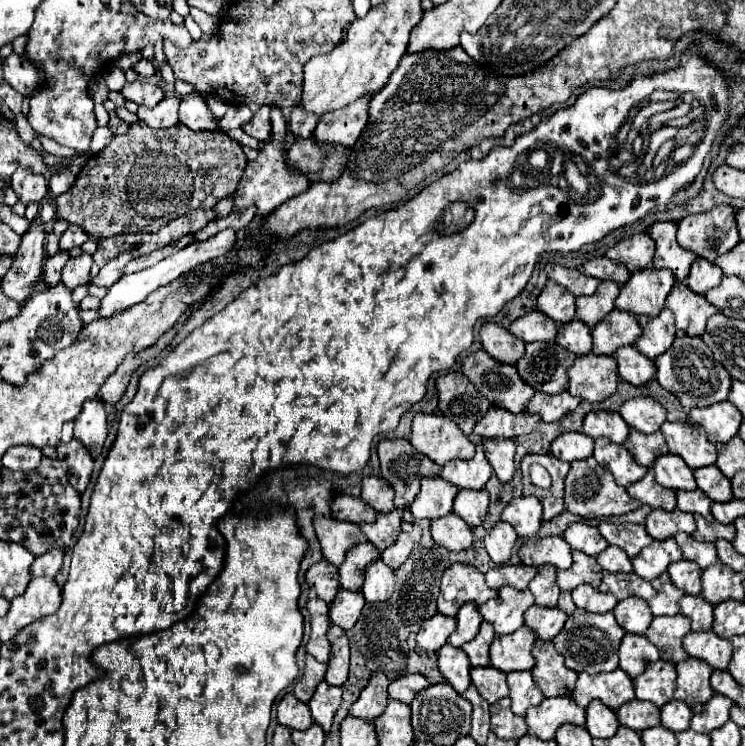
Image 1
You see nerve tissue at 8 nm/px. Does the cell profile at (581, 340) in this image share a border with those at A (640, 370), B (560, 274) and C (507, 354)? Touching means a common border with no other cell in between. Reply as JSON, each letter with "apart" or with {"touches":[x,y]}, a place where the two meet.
{"A":"apart","B":"apart","C":"apart"}

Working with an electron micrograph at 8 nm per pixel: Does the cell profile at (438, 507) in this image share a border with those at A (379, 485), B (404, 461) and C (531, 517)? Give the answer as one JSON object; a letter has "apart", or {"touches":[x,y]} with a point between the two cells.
{"A":"apart","B":{"touches":[420,487]},"C":"apart"}

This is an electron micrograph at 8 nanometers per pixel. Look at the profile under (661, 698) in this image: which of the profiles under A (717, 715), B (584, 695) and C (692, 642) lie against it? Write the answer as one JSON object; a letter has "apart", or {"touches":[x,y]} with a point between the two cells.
{"A":"apart","B":{"touches":[634,688]},"C":"apart"}

